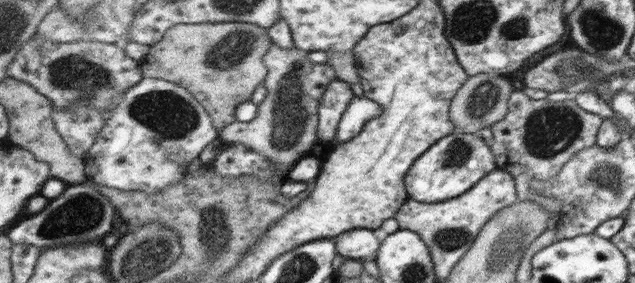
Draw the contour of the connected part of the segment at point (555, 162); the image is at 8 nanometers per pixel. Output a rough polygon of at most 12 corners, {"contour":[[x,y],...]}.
{"contour":[[573,98],[508,100],[491,128],[518,201],[599,142],[603,117]]}

